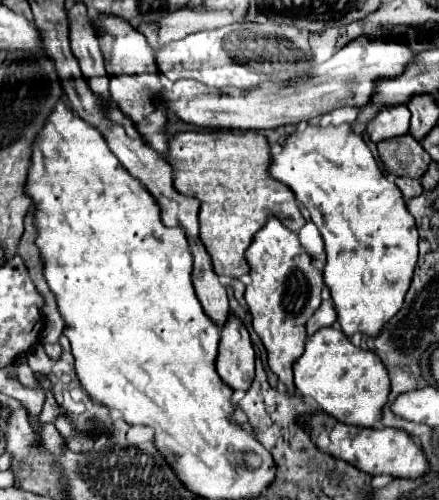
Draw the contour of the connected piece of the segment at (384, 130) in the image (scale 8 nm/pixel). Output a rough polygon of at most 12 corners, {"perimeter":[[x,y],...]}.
{"perimeter":[[405,104],[381,108],[367,124],[373,142],[409,132]]}

